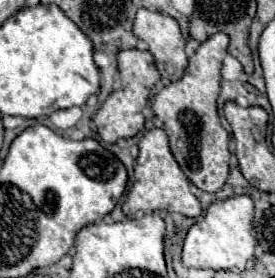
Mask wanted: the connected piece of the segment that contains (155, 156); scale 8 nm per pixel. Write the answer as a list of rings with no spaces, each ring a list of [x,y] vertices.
[[[149,129],[139,141],[139,157],[135,161],[135,181],[133,187],[127,193],[125,201],[125,213],[133,215],[137,211],[169,211],[169,213],[181,213],[185,217],[199,217],[201,215],[201,203],[189,189],[189,179],[177,165],[175,157],[171,155],[167,133],[163,129]]]

